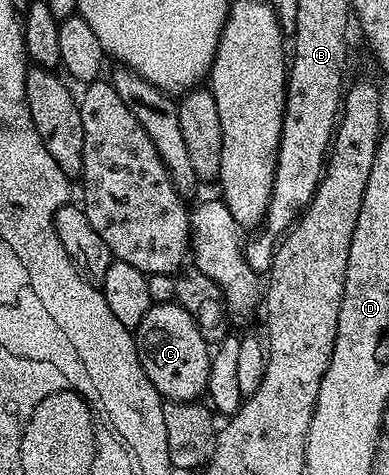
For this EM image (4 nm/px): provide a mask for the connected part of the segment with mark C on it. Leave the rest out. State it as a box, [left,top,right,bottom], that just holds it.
[132,301,212,403]

